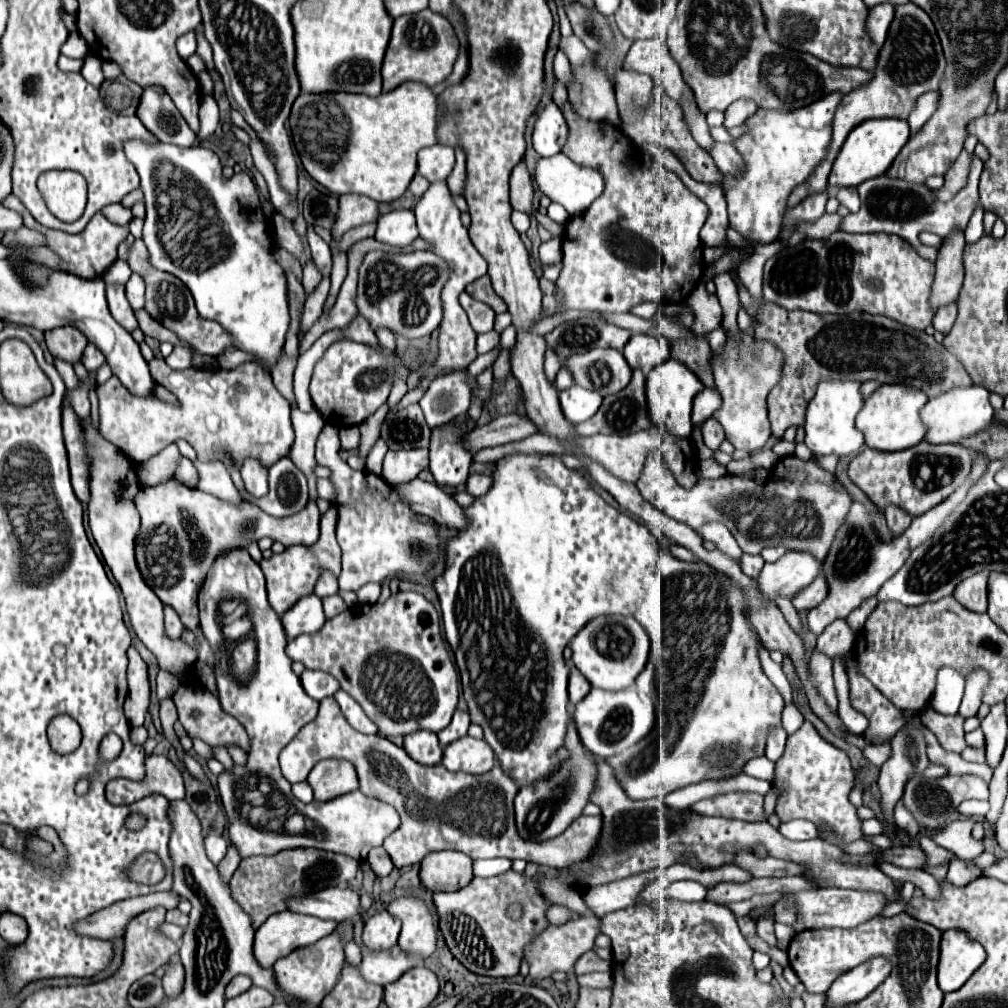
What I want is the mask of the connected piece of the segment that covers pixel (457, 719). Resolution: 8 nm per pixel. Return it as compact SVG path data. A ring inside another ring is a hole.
M457 710L457 712L453 714L451 724L449 724L447 728L443 728L441 732L437 732L441 746L447 746L449 742L467 736L467 728L469 728L469 724L471 724L471 722L469 722L469 714L463 712L463 710Z

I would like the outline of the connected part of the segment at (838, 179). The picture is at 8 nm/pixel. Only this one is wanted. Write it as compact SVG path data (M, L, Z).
M895 118L865 120L863 124L853 128L851 134L847 136L839 156L835 158L833 170L829 174L829 184L835 188L859 186L869 178L885 174L907 140L909 140L909 124L905 120L895 120Z

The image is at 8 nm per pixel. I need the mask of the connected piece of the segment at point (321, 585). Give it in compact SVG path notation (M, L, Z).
M323 570L323 574L319 576L319 582L317 582L317 586L315 586L315 594L317 594L319 598L325 598L325 596L333 596L337 590L339 590L337 578L331 576L329 570Z

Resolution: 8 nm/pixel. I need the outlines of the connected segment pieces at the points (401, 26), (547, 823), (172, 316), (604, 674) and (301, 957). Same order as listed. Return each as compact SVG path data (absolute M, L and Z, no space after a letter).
M427 8L417 14L399 16L397 20L393 20L391 40L383 58L383 68L381 68L383 92L393 90L407 80L421 82L429 88L443 82L453 72L457 54L459 54L459 40L455 36L455 30L449 24L449 20L443 18L441 14L435 14Z
M569 706L571 720L565 738L565 748L569 750L571 758L559 764L559 774L555 774L551 782L535 782L535 786L523 786L515 796L517 830L525 840L541 842L565 832L565 828L583 814L583 808L589 804L589 798L597 786L595 756L589 750L583 750L583 744L579 742L579 732L575 730L575 720L573 720L573 708L575 706Z
M137 240L129 246L129 266L131 270L135 270L137 274L143 276L145 280L145 310L157 320L161 322L163 326L167 326L173 334L177 334L177 338L183 338L183 342L191 344L193 350L199 350L201 354L207 354L207 356L217 356L221 354L227 346L233 346L233 340L231 336L217 324L217 322L207 322L203 320L199 314L197 314L197 308L195 308L195 302L193 302L193 296L191 292L187 290L187 286L175 278L173 274L167 274L167 272L159 272L155 270L147 260L147 254L145 254L145 248L137 244Z
M601 616L591 620L571 642L573 662L595 688L625 690L647 664L651 642L647 630L633 616Z
M329 934L319 942L305 948L297 948L289 956L277 960L273 964L275 980L279 982L279 986L283 986L283 990L291 994L291 998L299 998L299 1002L303 1002L305 1006L319 1006L325 994L337 984L337 978L343 968L343 960L345 954L343 954L341 938L337 934Z

